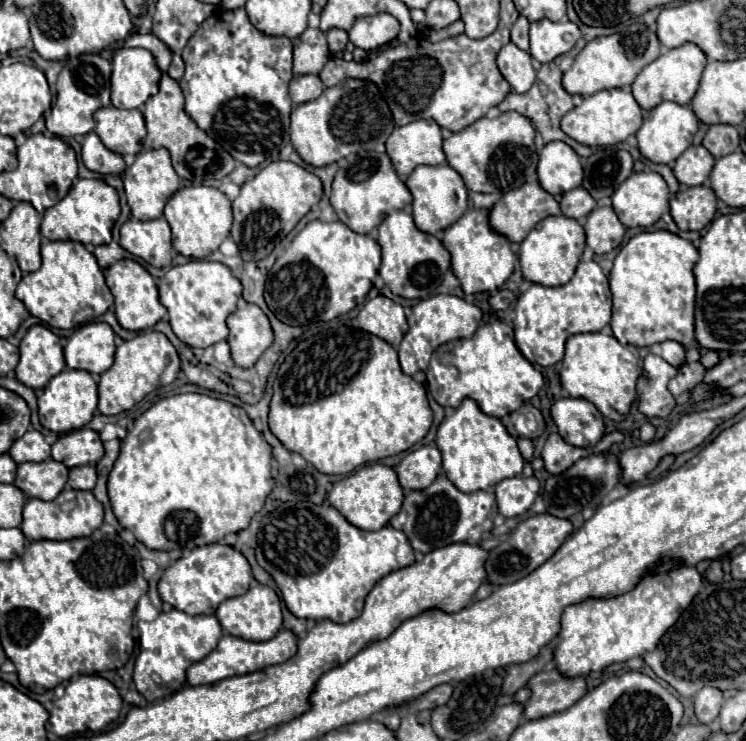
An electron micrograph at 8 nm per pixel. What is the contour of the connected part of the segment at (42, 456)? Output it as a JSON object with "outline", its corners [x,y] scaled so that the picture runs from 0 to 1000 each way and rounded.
{"outline":[[[39,580],[25,594],[17,596],[12,613],[23,626],[28,626],[28,623],[58,623],[66,618],[68,602],[60,596],[55,583]]]}

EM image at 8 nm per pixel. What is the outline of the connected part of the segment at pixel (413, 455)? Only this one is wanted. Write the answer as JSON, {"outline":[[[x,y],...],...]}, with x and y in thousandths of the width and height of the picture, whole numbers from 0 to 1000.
{"outline":[[[583,599],[564,602],[546,610],[529,634],[540,661],[572,659],[591,634],[591,610]]]}

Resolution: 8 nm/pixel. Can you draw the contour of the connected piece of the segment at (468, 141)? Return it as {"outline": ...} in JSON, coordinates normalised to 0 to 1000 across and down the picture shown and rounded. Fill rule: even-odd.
{"outline":[[[677,151],[664,162],[642,159],[629,173],[607,181],[594,192],[594,205],[599,221],[618,235],[626,256],[677,262],[704,248],[704,243],[720,240],[720,202],[714,184],[717,175],[704,157],[698,157],[696,151]]]}

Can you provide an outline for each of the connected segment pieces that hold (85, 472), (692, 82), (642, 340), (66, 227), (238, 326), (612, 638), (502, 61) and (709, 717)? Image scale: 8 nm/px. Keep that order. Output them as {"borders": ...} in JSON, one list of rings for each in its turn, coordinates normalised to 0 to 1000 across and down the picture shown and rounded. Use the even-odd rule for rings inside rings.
{"borders":[[[[101,629],[92,634],[92,648],[90,648],[90,659],[98,661],[125,661],[130,648],[127,632],[125,629]]],[[[916,59],[910,65],[894,67],[878,84],[867,86],[859,94],[859,100],[846,113],[846,124],[849,124],[854,140],[862,148],[873,148],[891,135],[899,135],[899,138],[908,138],[908,140],[924,140],[926,132],[934,124],[937,105],[940,105],[940,97],[942,97],[945,86],[948,86],[948,76],[932,59]]],[[[878,310],[878,313],[859,313],[849,318],[824,345],[822,362],[816,370],[816,383],[822,394],[822,453],[835,464],[846,464],[854,470],[875,467],[891,459],[905,459],[913,467],[932,467],[929,459],[929,416],[932,416],[932,370],[929,362],[937,351],[934,335],[916,324],[908,316]]],[[[101,243],[92,262],[76,273],[74,278],[60,283],[55,300],[55,316],[66,324],[98,324],[109,329],[146,329],[149,327],[149,308],[160,294],[160,265],[154,254],[141,248],[138,243]]],[[[331,410],[326,418],[315,418],[304,429],[310,483],[320,497],[336,497],[347,480],[366,464],[366,445],[355,421]]],[[[913,761],[910,767],[899,767],[894,772],[862,775],[854,791],[838,802],[822,804],[822,807],[784,807],[776,815],[760,818],[752,834],[752,864],[744,872],[747,901],[760,912],[784,912],[792,904],[800,907],[816,896],[838,893],[843,888],[859,885],[859,880],[873,880],[881,872],[883,861],[908,839],[908,834],[913,831],[913,823],[926,815],[940,788],[942,788],[942,780],[934,772],[934,767]]],[[[677,59],[666,76],[666,89],[674,105],[685,113],[690,124],[706,124],[717,111],[717,92],[712,86],[709,70],[696,67],[690,59]]],[[[942,928],[932,939],[932,964],[942,977],[953,977],[964,966],[966,953],[969,953],[969,937],[961,928]]]]}

